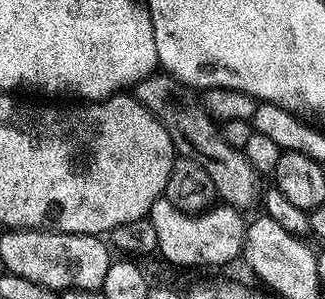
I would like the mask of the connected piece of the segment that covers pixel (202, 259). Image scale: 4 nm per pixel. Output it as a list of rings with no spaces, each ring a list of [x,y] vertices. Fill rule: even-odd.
[[[164,197],[152,205],[149,218],[157,233],[158,254],[175,267],[223,267],[240,258],[245,219],[233,207],[215,205],[198,215],[187,215]]]

